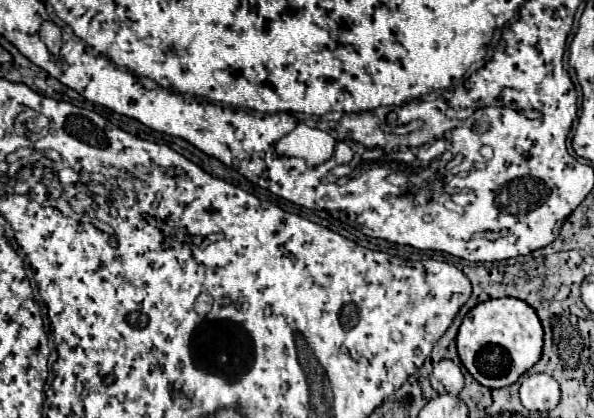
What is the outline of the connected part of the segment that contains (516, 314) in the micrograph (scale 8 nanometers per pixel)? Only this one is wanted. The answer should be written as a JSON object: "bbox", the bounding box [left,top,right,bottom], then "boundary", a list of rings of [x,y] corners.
{"bbox":[457,298,543,388],"boundary":[[[497,298],[477,304],[465,318],[457,334],[457,350],[469,374],[487,388],[511,386],[539,362],[543,350],[543,326],[537,312],[523,300]]]}

